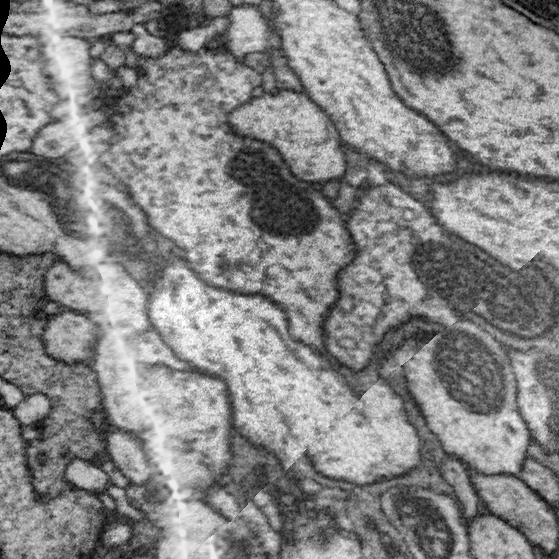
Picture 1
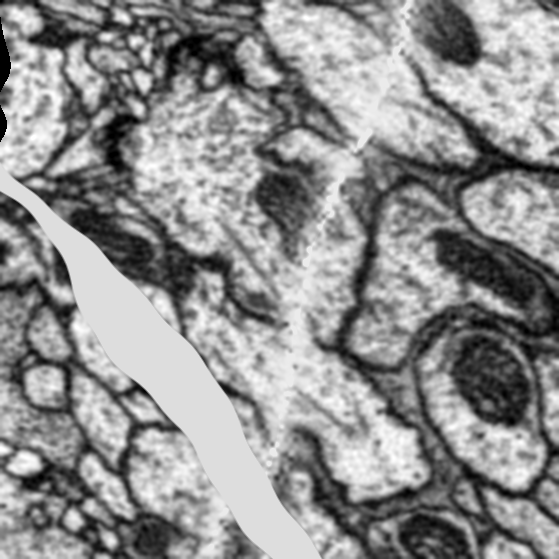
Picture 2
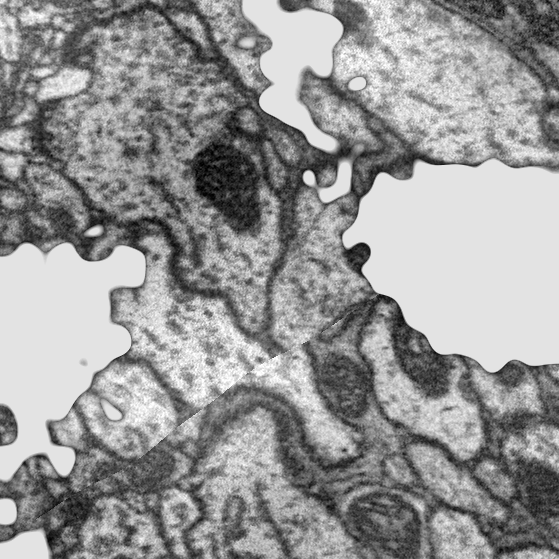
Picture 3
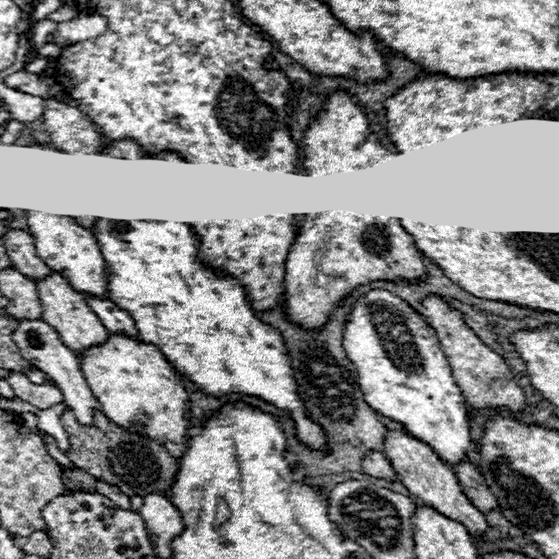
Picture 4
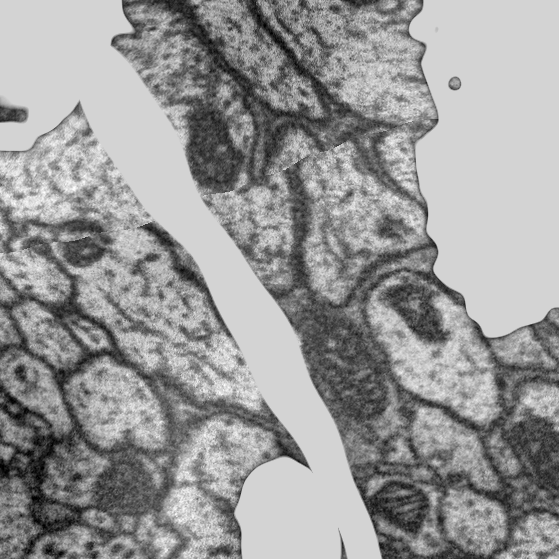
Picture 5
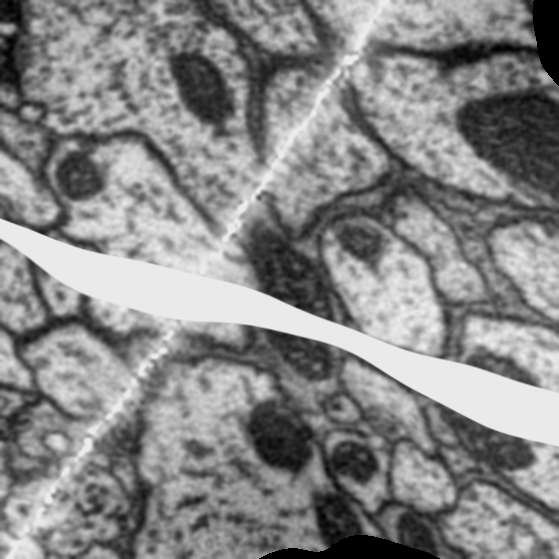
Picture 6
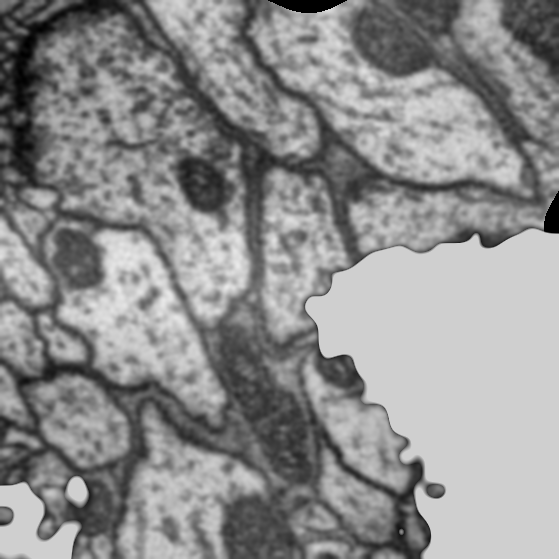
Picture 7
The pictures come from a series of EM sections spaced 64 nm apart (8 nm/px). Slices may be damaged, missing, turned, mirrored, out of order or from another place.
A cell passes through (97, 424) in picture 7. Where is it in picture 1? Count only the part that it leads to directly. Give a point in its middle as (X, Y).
(184, 421)

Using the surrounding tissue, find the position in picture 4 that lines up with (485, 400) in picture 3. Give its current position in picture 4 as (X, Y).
(473, 406)

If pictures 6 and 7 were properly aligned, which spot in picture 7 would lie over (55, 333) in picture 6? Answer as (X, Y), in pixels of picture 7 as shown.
(67, 387)

